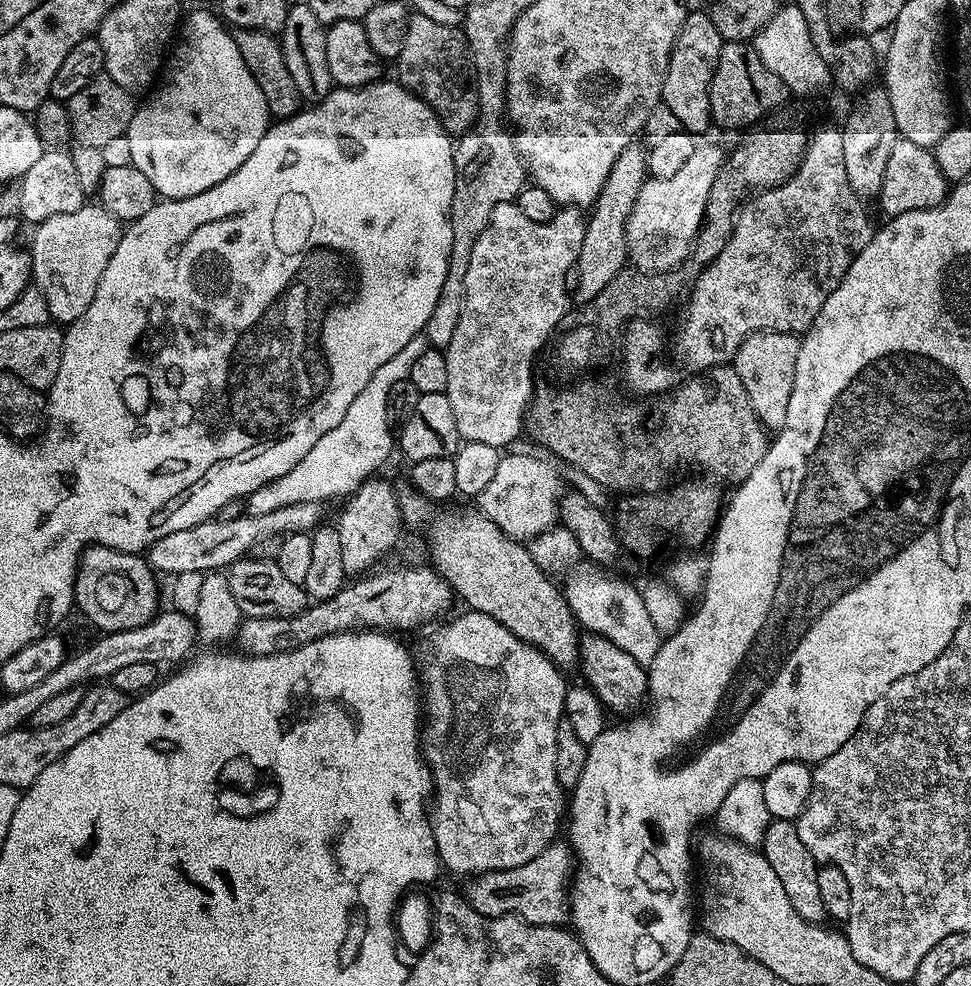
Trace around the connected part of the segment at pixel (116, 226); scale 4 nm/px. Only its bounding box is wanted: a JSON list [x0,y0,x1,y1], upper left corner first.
[30,202,121,325]

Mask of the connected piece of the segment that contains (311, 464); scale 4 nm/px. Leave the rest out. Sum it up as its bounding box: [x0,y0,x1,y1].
[244,335,429,515]

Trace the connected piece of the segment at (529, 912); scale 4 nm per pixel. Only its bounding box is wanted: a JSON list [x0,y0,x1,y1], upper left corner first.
[466,842,574,928]

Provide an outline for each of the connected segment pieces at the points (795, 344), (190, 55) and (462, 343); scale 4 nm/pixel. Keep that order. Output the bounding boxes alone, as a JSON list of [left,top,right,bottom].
[[734,332,801,430],[126,11,270,200],[444,202,585,450]]

